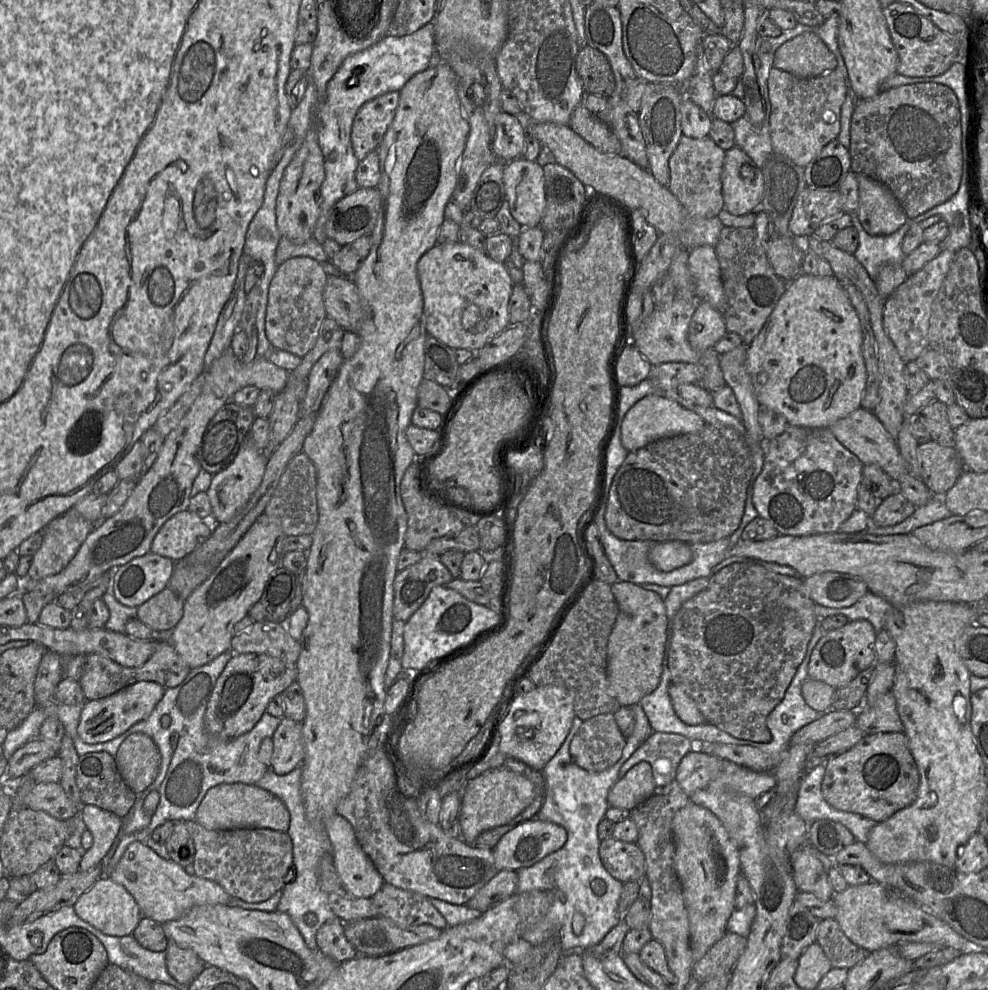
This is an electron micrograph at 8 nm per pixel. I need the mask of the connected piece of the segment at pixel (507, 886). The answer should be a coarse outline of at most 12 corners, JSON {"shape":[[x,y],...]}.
{"shape":[[502,870],[467,903],[484,912],[516,893],[517,871]]}

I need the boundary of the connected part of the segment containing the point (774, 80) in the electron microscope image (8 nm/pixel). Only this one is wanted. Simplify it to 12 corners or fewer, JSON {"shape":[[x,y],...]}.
{"shape":[[772,67],[772,150],[805,166],[840,133],[848,79]]}

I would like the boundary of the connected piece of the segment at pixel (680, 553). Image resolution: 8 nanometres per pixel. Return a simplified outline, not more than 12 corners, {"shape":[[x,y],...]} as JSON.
{"shape":[[656,542],[650,562],[662,571],[691,562],[691,545]]}

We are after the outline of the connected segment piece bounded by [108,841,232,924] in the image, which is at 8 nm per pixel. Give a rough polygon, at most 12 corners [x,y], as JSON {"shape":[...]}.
{"shape":[[134,841],[108,876],[162,924],[229,905],[219,884]]}

